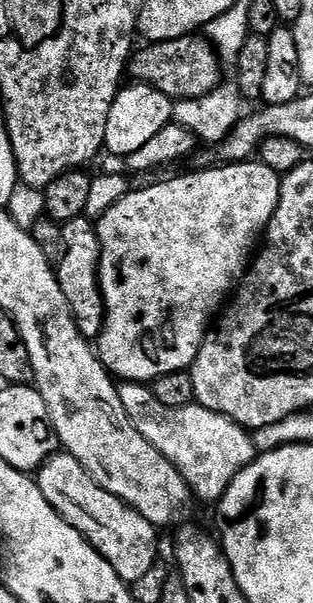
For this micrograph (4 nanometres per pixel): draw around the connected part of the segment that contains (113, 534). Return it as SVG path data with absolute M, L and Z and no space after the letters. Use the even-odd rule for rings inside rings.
M66 451L52 453L45 464L39 466L37 482L45 499L63 517L65 523L72 525L108 561L121 580L130 583L141 579L141 575L147 574L149 567L153 567L160 560L159 537L155 534L158 533L156 526L151 525L137 511L133 511L133 507L129 507L121 499L117 499L117 495L113 495L99 486L87 474L85 467L81 467L81 463L77 463L77 459L72 453Z

